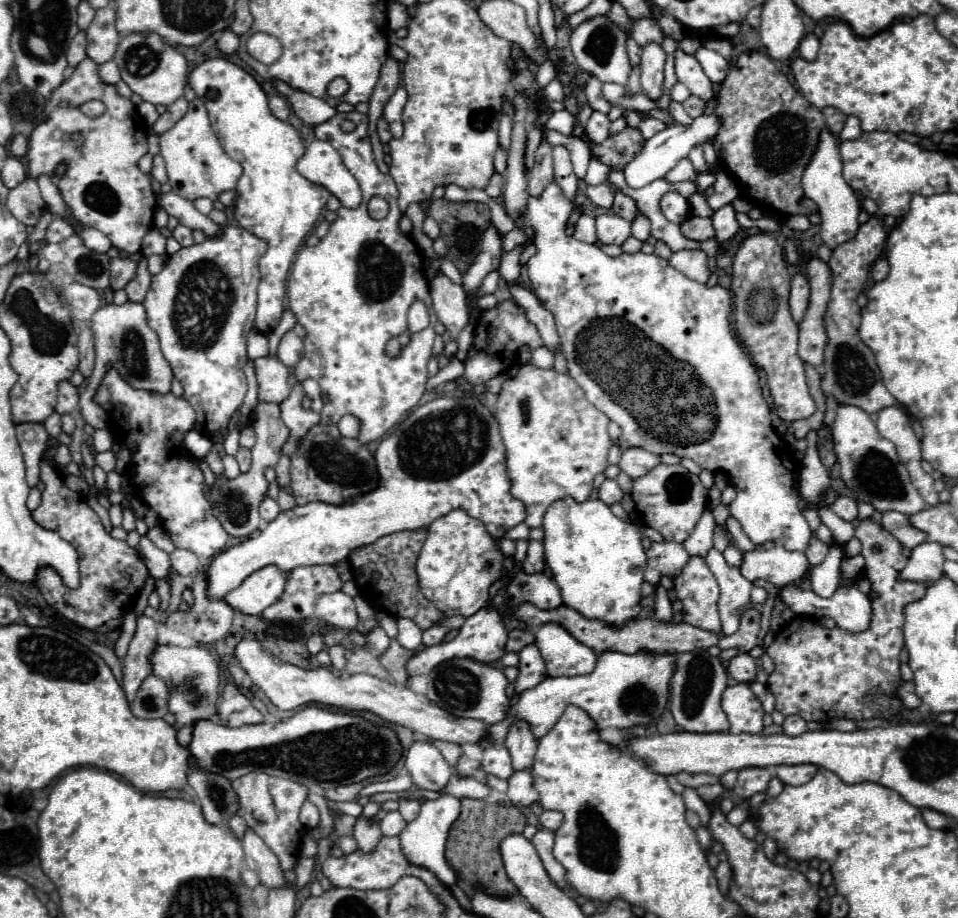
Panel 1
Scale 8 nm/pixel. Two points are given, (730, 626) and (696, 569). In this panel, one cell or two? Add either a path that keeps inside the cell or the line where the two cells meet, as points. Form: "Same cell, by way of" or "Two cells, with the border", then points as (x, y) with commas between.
Two cells, with the border (705, 558), (706, 564), (717, 578), (720, 587), (718, 608), (722, 631)

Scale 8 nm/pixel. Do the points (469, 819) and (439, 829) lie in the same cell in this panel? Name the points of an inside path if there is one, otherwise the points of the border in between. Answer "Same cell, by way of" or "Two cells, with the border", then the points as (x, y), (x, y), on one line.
Two cells, with the border (456, 883), (457, 876), (455, 870), (446, 860), (445, 851), (449, 831), (461, 812), (460, 799)

